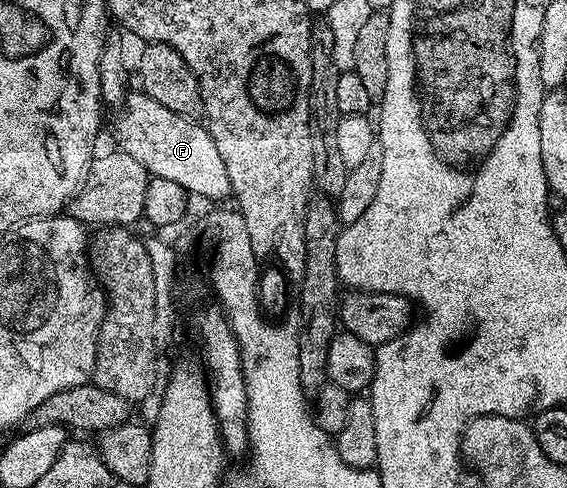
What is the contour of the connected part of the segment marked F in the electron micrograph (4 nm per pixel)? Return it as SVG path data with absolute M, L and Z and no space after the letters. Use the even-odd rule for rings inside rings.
M141 92L127 94L124 112L118 115L114 122L117 149L144 164L151 176L173 180L193 197L195 194L198 198L211 198L214 202L231 197L228 168L224 168L224 160L220 160L220 152L216 152L214 138L201 121L198 123L194 118L172 112L164 108L164 104L152 100L152 96Z

